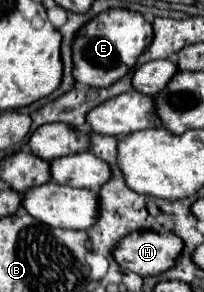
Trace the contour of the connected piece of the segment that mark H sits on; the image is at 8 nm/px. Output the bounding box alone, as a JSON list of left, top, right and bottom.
[112,230,182,276]

